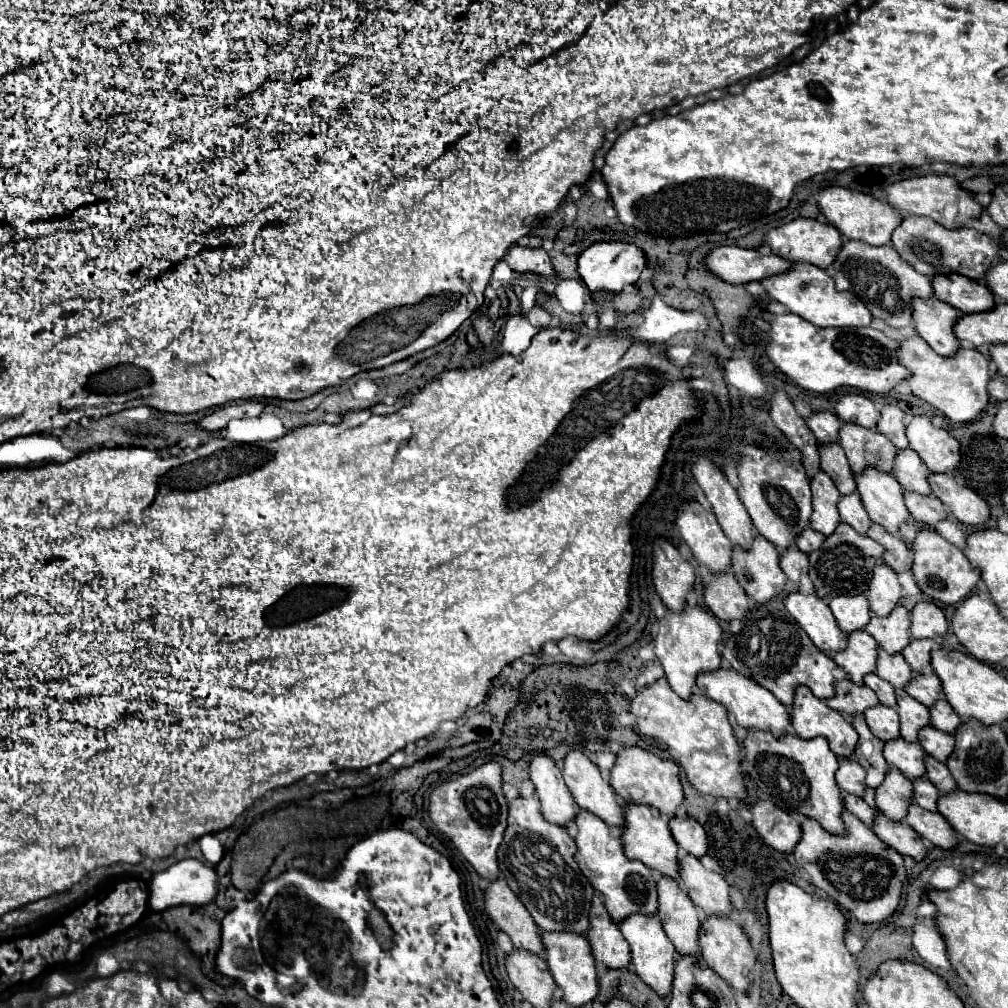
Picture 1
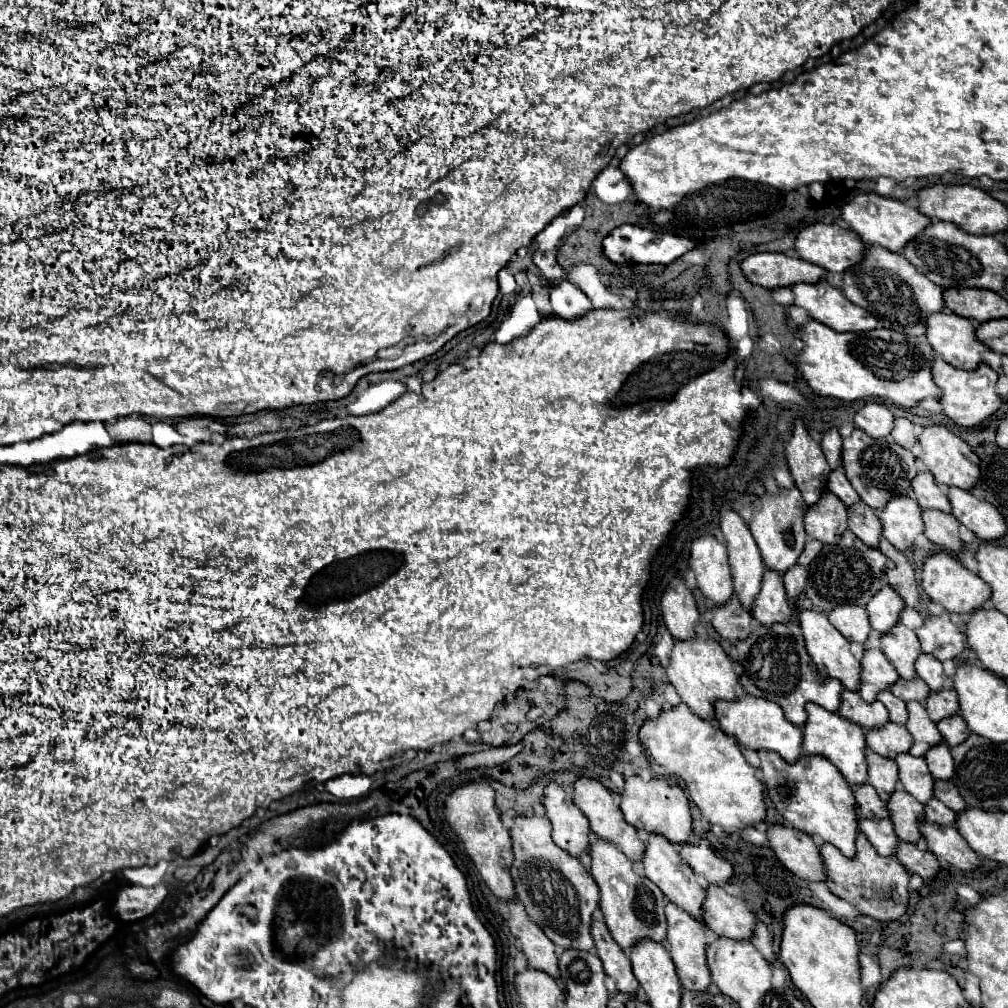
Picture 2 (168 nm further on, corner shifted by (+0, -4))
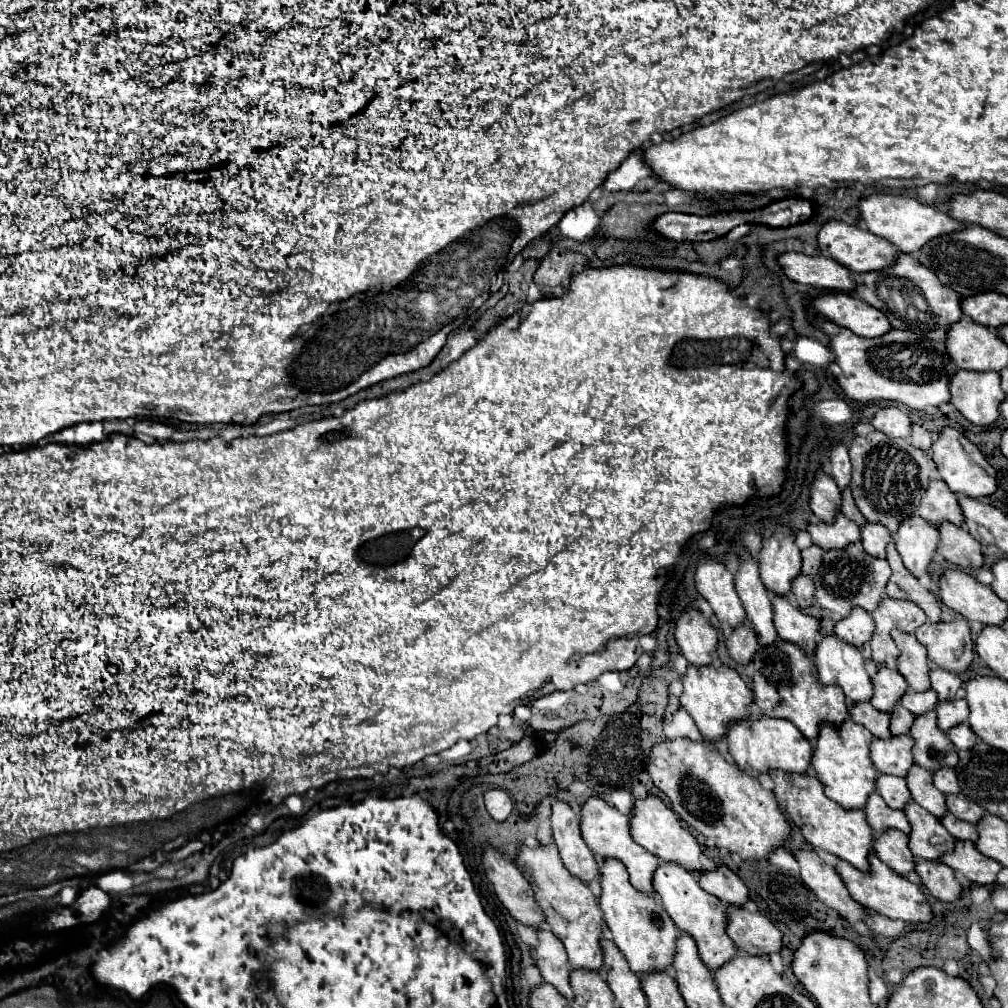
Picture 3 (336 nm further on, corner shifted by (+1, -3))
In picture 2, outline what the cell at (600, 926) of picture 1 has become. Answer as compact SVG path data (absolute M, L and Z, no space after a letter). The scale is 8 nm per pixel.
M594 920L592 924L592 938L598 950L598 958L604 964L604 972L616 982L618 992L624 994L636 994L638 992L638 980L632 974L630 958L616 942L612 940L606 924L602 920Z

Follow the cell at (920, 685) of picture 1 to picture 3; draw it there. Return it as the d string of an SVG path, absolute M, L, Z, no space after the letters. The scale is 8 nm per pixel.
M965 699L939 701L935 711L937 711L937 725L943 731L951 729L953 725L959 725L959 723L967 721L967 701Z

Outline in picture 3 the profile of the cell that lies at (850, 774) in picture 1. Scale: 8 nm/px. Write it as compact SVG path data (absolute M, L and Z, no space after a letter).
M877 793L869 795L869 799L865 803L865 815L867 815L867 823L871 825L871 829L875 833L881 833L889 827L895 827L895 829L901 829L903 833L909 833L909 823L905 819L905 813L887 807L885 801Z

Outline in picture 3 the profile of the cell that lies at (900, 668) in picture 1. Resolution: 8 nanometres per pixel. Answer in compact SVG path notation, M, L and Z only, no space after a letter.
M927 689L927 691L907 691L903 697L901 697L901 705L905 709L909 709L913 715L919 715L919 713L927 713L935 707L937 703L937 693L933 689Z

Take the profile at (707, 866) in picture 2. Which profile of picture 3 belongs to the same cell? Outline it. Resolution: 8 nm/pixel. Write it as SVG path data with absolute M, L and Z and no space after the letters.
M723 863L717 865L713 871L697 871L697 875L699 875L699 885L707 893L713 893L725 903L743 905L749 899L743 881Z

